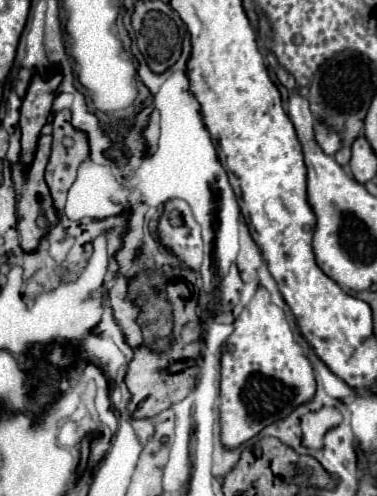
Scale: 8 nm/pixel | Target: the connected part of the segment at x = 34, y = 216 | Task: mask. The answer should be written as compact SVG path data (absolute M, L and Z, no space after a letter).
M42 135L40 141L38 141L38 151L36 151L34 163L32 163L32 167L26 173L26 179L24 179L24 195L22 195L22 201L18 205L18 235L20 235L20 247L26 253L34 253L38 249L40 241L48 235L50 227L54 227L58 223L58 209L54 207L50 189L44 181L44 169L48 165L50 151L52 151L52 137Z

